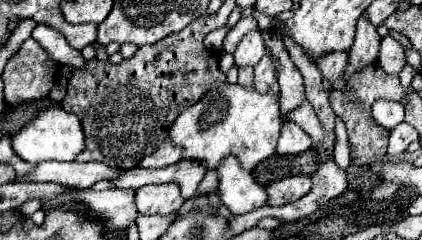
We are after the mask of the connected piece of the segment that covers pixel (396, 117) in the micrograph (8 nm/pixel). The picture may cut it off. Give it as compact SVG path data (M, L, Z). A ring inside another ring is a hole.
M375 100L371 106L373 118L377 120L379 126L385 126L387 130L393 130L397 124L403 122L405 108L401 102L391 102L391 100Z

